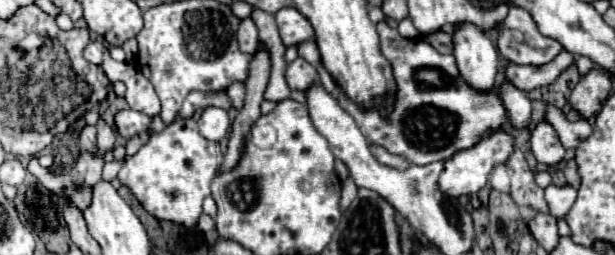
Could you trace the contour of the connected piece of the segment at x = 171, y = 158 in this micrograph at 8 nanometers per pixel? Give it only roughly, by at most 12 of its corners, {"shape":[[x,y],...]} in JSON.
{"shape":[[130,108],[116,112],[126,140],[118,180],[154,218],[196,226],[222,164],[220,142],[192,118],[162,132]]}

